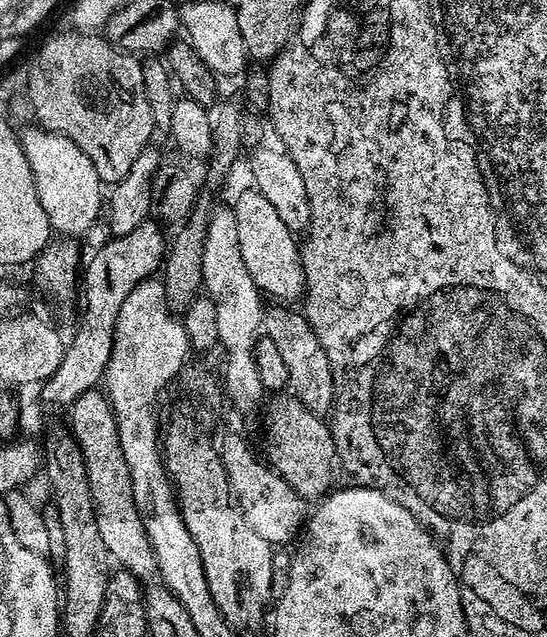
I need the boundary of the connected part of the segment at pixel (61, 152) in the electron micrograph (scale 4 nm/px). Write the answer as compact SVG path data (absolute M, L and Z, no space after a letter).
M33 124L30 130L22 129L19 137L35 180L39 204L43 204L43 212L47 212L50 227L66 239L80 239L80 234L87 233L96 224L97 213L103 210L103 183L95 172L95 164L91 164L91 160L83 156L83 148L71 144L67 136L40 125Z

